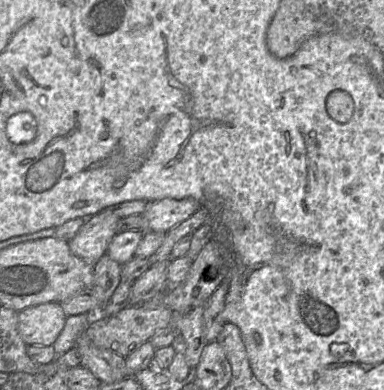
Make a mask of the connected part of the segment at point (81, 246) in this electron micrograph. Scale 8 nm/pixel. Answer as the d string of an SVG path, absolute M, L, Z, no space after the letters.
M112 209L88 217L76 235L68 241L71 252L94 266L106 253L112 238L119 231L120 217Z

